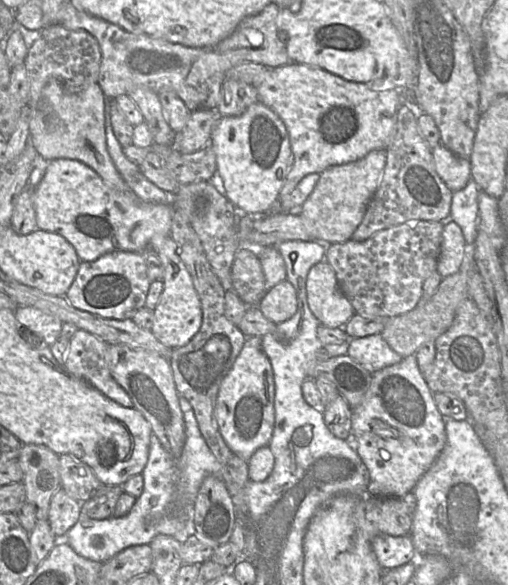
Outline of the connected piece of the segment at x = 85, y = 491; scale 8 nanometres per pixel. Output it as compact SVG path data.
M68 454L59 455L59 473L61 488L80 503L92 498L104 485L89 465Z

